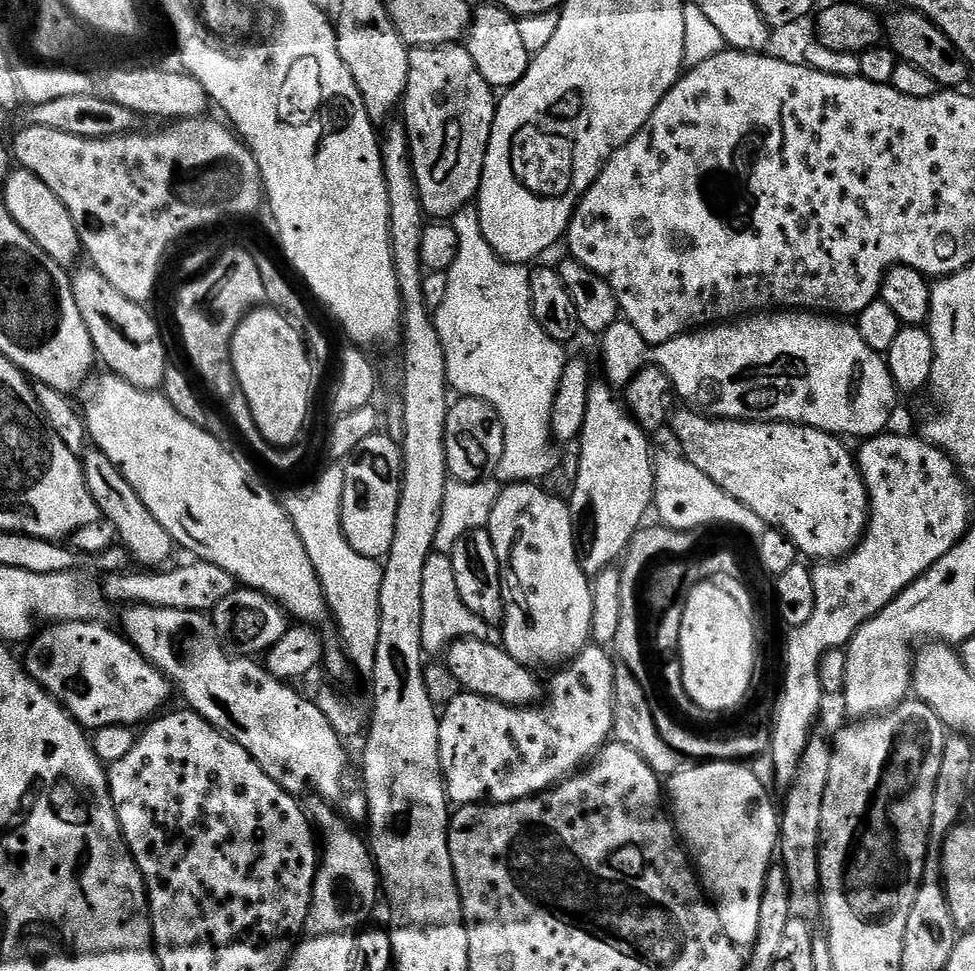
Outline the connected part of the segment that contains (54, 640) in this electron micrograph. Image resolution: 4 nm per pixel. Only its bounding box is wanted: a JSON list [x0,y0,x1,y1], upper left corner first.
[22,620,174,730]

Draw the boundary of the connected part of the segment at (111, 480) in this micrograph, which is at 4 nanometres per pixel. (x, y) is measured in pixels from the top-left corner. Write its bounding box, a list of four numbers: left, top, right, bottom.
[82,451,173,565]

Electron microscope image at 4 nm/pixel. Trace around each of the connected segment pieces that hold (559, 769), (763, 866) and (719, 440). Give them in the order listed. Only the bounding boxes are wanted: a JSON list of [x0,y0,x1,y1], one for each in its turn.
[[440,642,618,805],[666,760,780,950],[670,412,870,562]]

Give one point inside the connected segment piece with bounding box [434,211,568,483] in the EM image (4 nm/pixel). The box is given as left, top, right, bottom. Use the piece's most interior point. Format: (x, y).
(495, 349)

